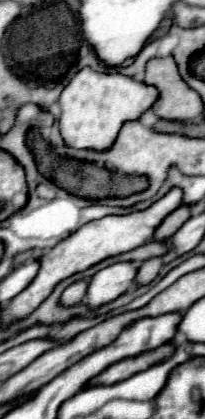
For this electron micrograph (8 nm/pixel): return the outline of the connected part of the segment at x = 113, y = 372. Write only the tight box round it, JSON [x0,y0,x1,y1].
[89,345,171,385]

